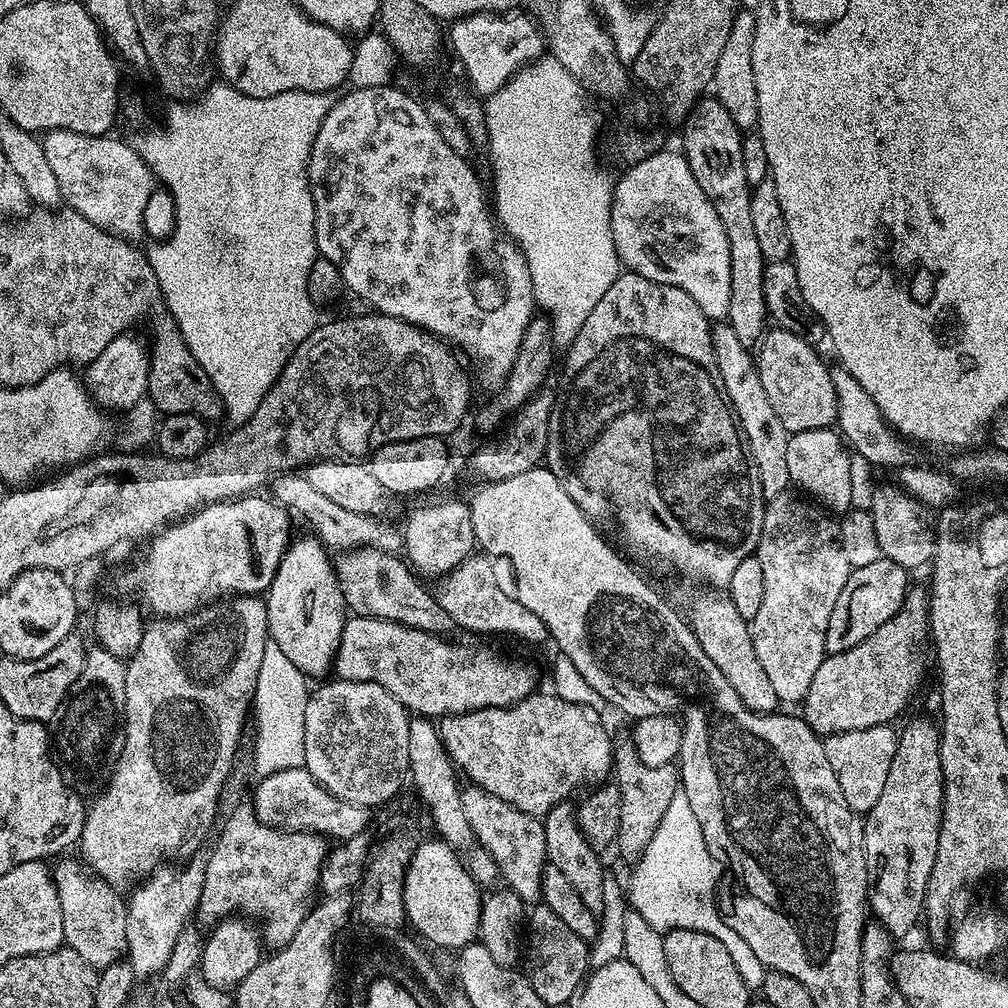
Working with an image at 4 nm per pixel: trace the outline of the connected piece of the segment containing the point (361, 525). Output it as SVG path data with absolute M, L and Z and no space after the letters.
M293 470L280 475L271 481L271 495L275 503L281 508L287 508L289 513L301 516L309 524L311 531L317 540L325 548L333 553L339 554L349 552L351 548L377 548L383 552L399 553L402 548L402 532L388 520L379 520L379 515L366 512L355 512L345 510L344 507L336 505L331 498L325 498L320 491L310 486L307 475Z

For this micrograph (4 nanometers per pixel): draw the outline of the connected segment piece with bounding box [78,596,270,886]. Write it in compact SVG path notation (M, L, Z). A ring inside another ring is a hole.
M234 596L231 597L227 602L217 603L215 606L209 606L207 608L200 608L197 612L191 612L189 616L174 616L171 618L156 618L151 621L145 627L144 633L142 634L142 642L138 646L138 650L133 656L127 661L126 664L126 700L125 700L125 716L124 716L124 745L122 746L122 754L118 758L116 767L112 769L111 776L108 777L107 784L104 785L102 791L99 793L100 796L93 804L87 809L84 817L84 825L82 826L82 834L78 841L78 849L80 848L79 855L82 857L83 863L87 865L89 869L101 879L105 880L108 884L113 886L121 886L128 880L128 875L131 872L144 872L148 874L153 871L161 862L168 862L171 856L188 856L184 858L192 858L197 855L196 852L200 848L200 843L204 840L204 835L208 832L208 827L212 824L212 819L216 816L216 803L220 800L220 791L224 788L224 783L228 780L228 775L232 772L232 763L236 760L236 751L240 748L240 739L244 736L244 715L249 715L250 705L253 703L256 694L256 683L258 682L258 670L262 670L262 650L270 643L270 637L268 635L268 605L265 603L260 596Z

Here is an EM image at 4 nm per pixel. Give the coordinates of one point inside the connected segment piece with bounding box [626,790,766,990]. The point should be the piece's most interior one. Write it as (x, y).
(675, 884)

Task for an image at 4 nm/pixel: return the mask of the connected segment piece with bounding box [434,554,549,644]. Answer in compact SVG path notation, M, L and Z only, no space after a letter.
M473 554L458 565L452 572L439 579L434 595L459 629L476 634L506 634L516 636L532 644L540 644L549 639L545 623L532 610L522 606L519 599L508 594L498 582L493 561L484 554Z

